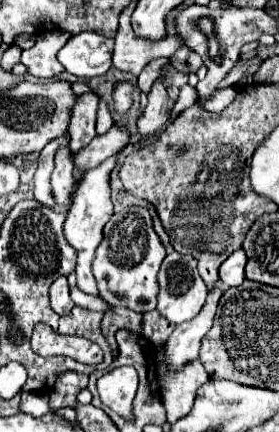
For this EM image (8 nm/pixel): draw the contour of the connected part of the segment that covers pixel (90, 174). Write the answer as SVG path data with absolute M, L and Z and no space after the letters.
M115 153L113 157L109 157L107 161L103 161L99 167L89 169L83 173L83 177L79 179L73 195L71 195L71 209L67 213L67 219L63 223L63 231L65 231L65 239L67 243L77 249L77 287L85 293L97 295L97 285L91 273L91 261L95 255L97 245L103 239L103 227L105 223L111 219L113 215L113 201L111 201L111 171L117 163L119 153Z

